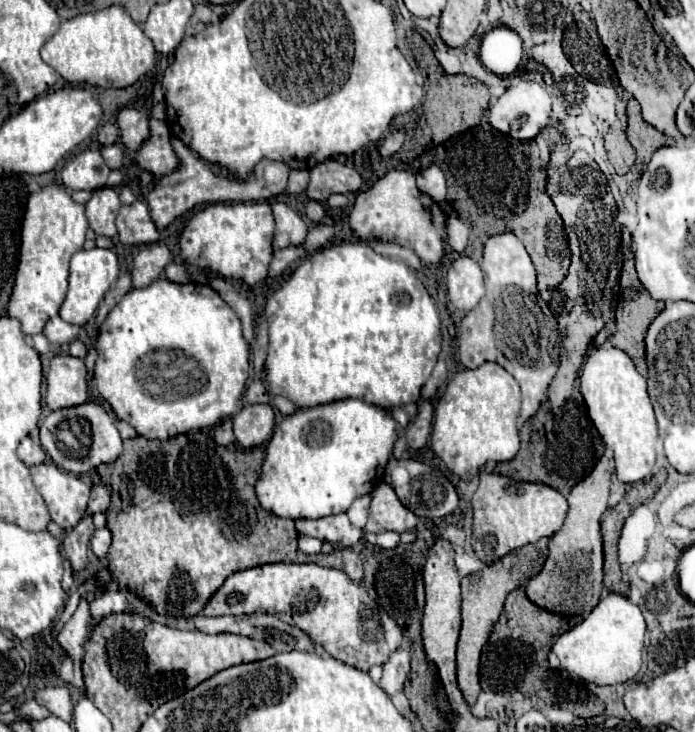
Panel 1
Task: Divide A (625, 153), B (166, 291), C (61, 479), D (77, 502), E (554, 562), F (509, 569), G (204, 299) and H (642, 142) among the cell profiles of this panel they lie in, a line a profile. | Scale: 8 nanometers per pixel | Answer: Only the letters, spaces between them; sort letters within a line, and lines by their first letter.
A
B G
C D
E
F
H

